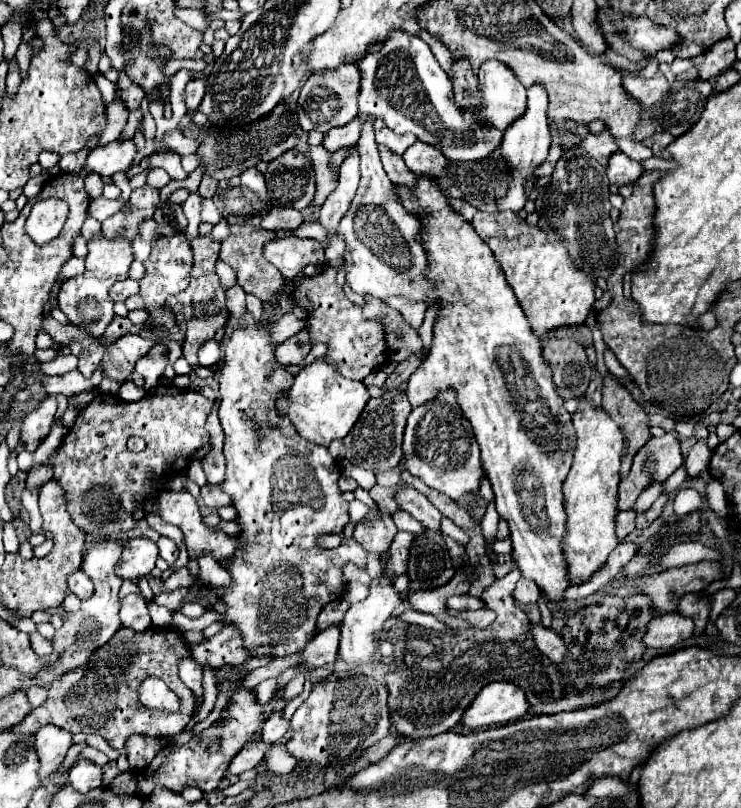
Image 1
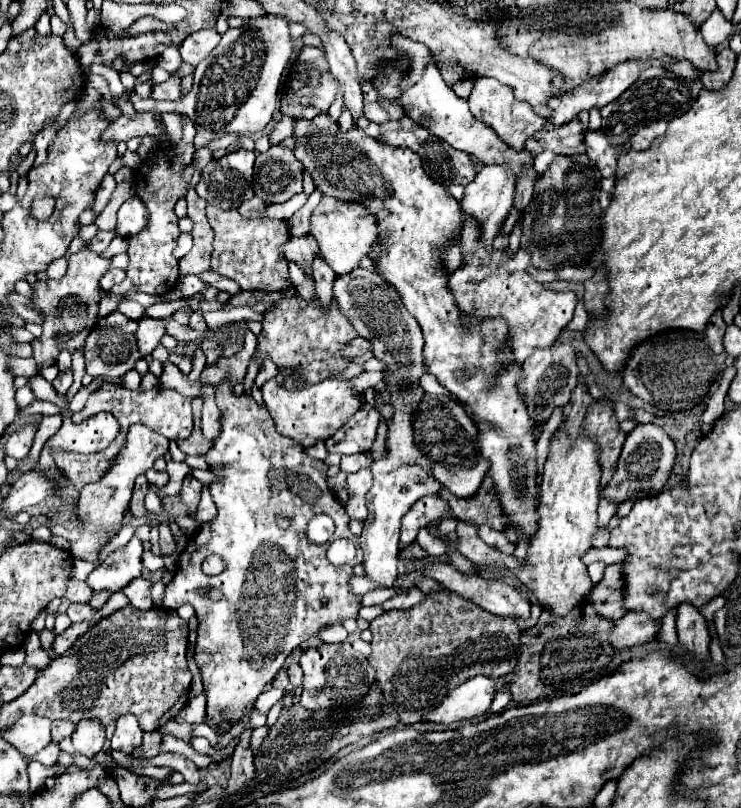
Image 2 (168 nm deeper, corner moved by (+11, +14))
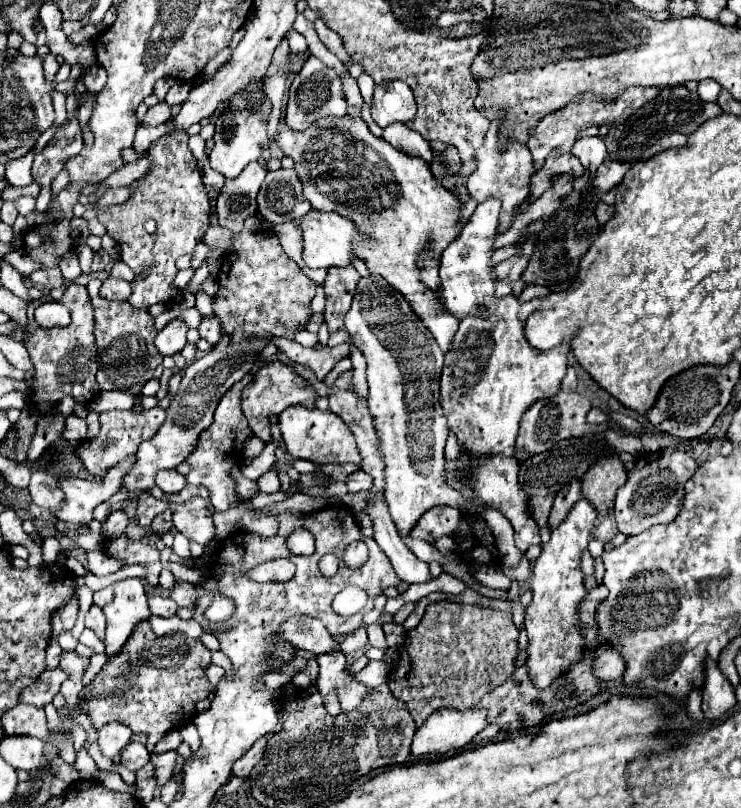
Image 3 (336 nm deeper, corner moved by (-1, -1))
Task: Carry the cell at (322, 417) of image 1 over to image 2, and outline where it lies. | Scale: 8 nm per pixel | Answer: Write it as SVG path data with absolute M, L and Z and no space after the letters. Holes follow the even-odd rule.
M279 377L267 381L261 389L265 405L277 425L277 431L303 447L311 447L317 441L329 439L353 413L361 407L361 399L353 393L351 383L347 379L327 379L317 385L309 385L305 389L283 389Z

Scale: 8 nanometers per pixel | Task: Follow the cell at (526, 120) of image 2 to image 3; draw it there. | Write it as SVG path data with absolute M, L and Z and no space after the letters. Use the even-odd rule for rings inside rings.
M491 120L491 126L485 134L485 142L483 146L475 152L475 172L467 178L467 190L471 194L471 198L475 202L487 200L487 198L499 198L503 202L501 208L501 228L497 228L499 232L503 232L505 228L511 226L513 220L513 210L529 196L529 184L531 184L531 176L533 176L533 160L531 160L531 152L525 144L515 142L515 140L507 140L503 142L501 134L499 134L499 126L501 120Z

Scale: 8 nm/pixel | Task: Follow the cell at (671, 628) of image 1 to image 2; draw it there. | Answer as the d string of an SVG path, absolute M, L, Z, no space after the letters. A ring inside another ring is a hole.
M627 613L621 619L613 621L613 631L609 635L609 643L613 649L621 651L625 647L643 645L657 637L659 625L649 619L645 613Z

